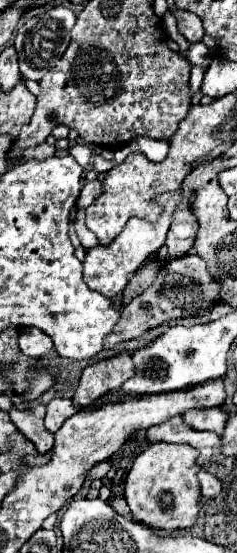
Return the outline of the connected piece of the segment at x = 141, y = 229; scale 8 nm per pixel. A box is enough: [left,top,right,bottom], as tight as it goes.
[83,189,183,297]

